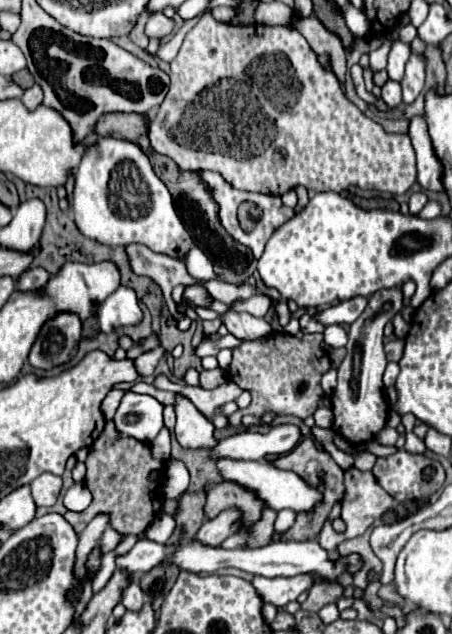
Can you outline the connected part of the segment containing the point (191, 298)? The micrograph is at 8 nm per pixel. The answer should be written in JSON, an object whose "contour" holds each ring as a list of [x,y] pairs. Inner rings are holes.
{"contour":[[[191,284],[191,286],[185,286],[181,302],[177,304],[177,312],[185,314],[185,310],[189,306],[193,306],[193,308],[209,308],[211,302],[213,302],[213,298],[211,298],[211,294],[207,292],[207,288],[203,284]]]}

